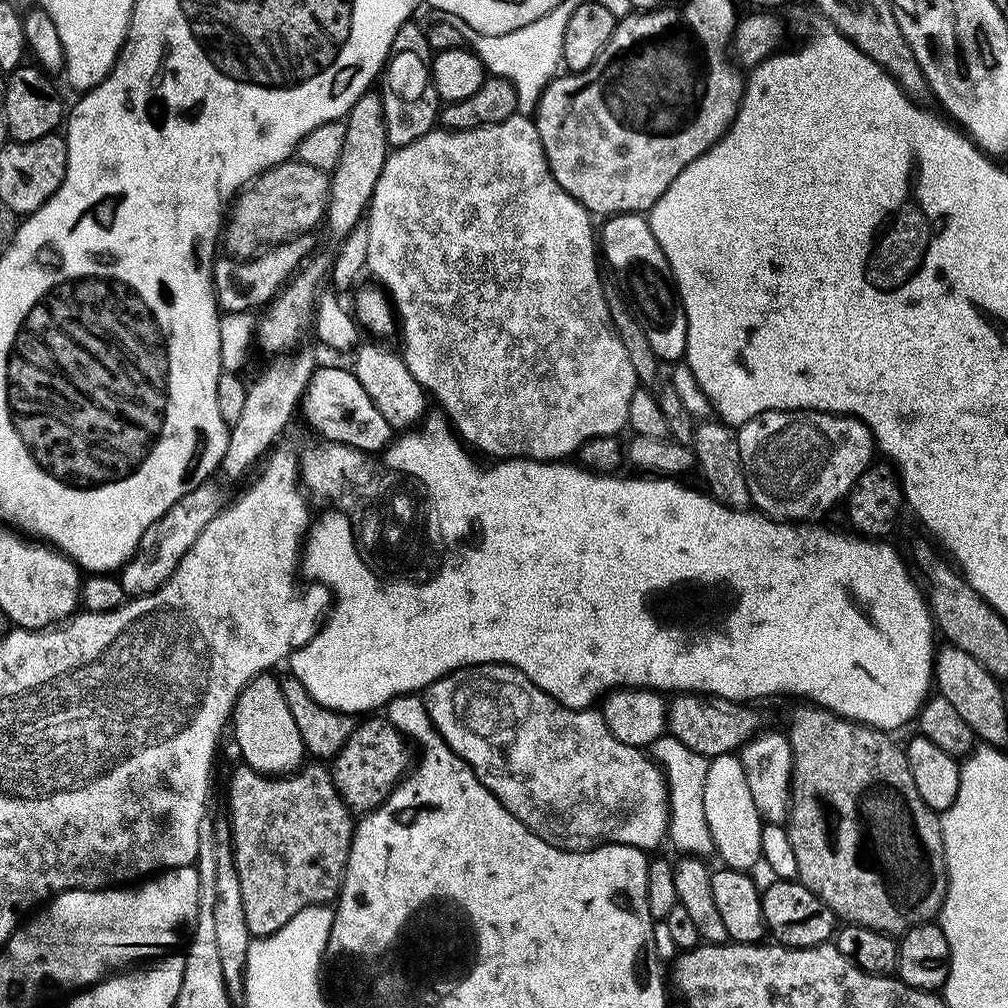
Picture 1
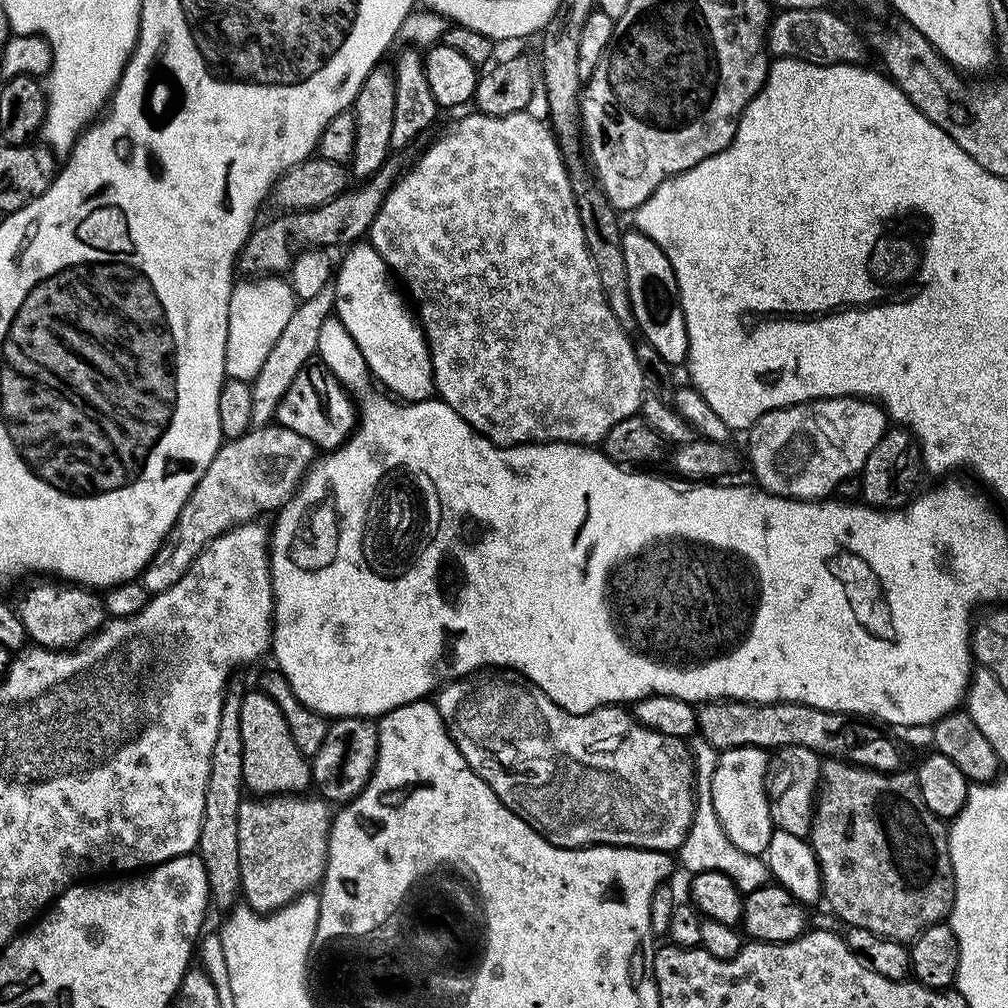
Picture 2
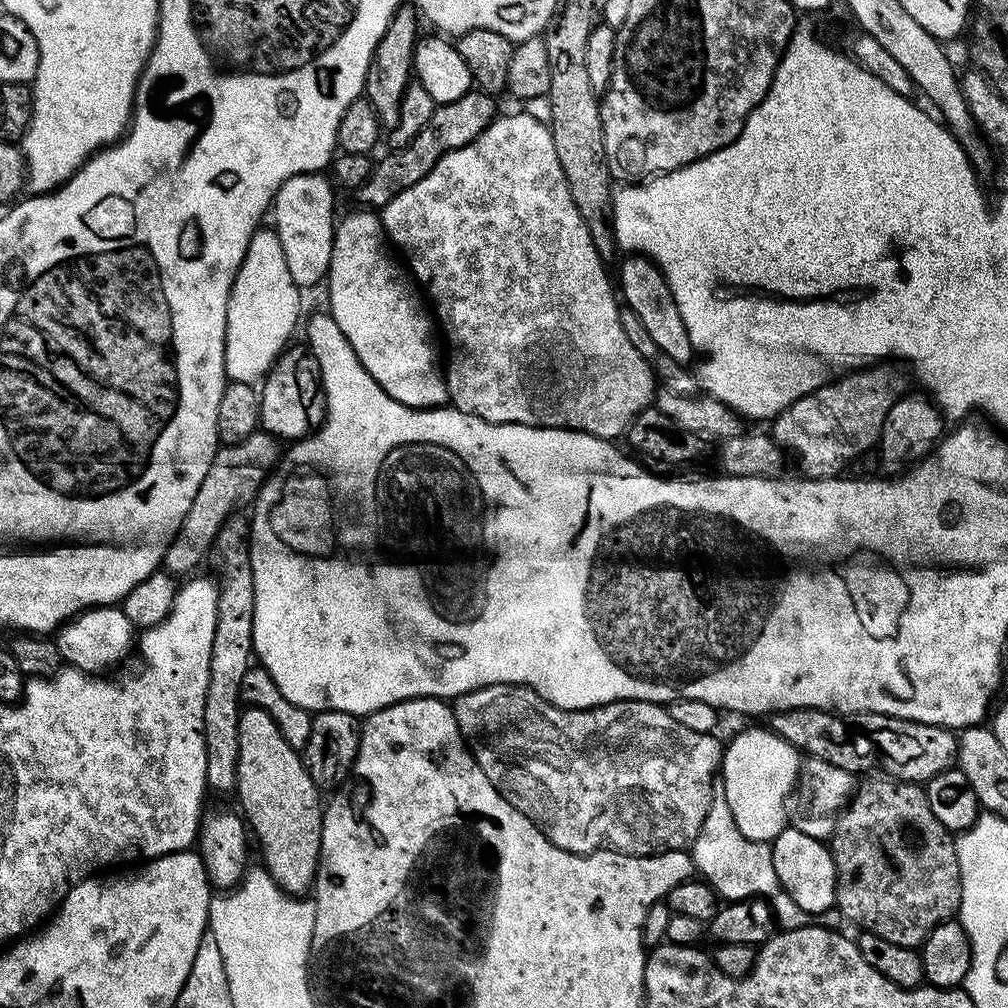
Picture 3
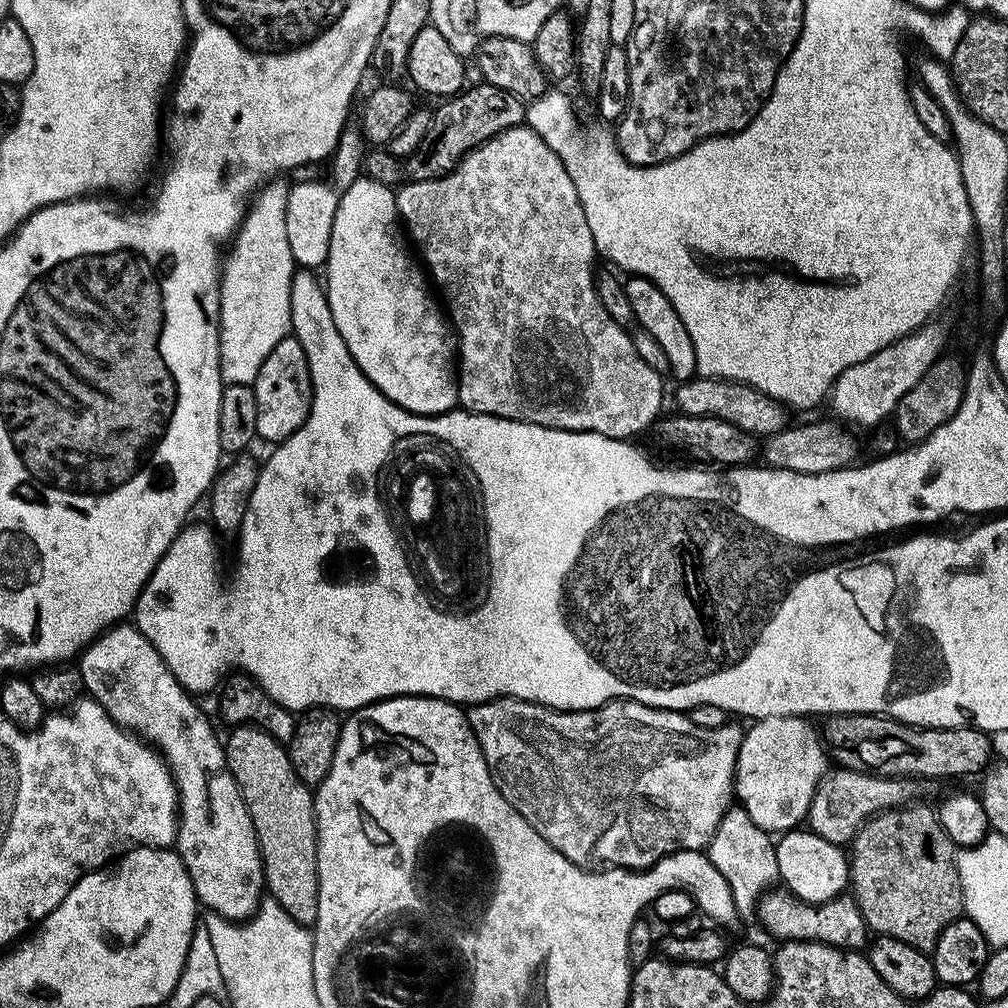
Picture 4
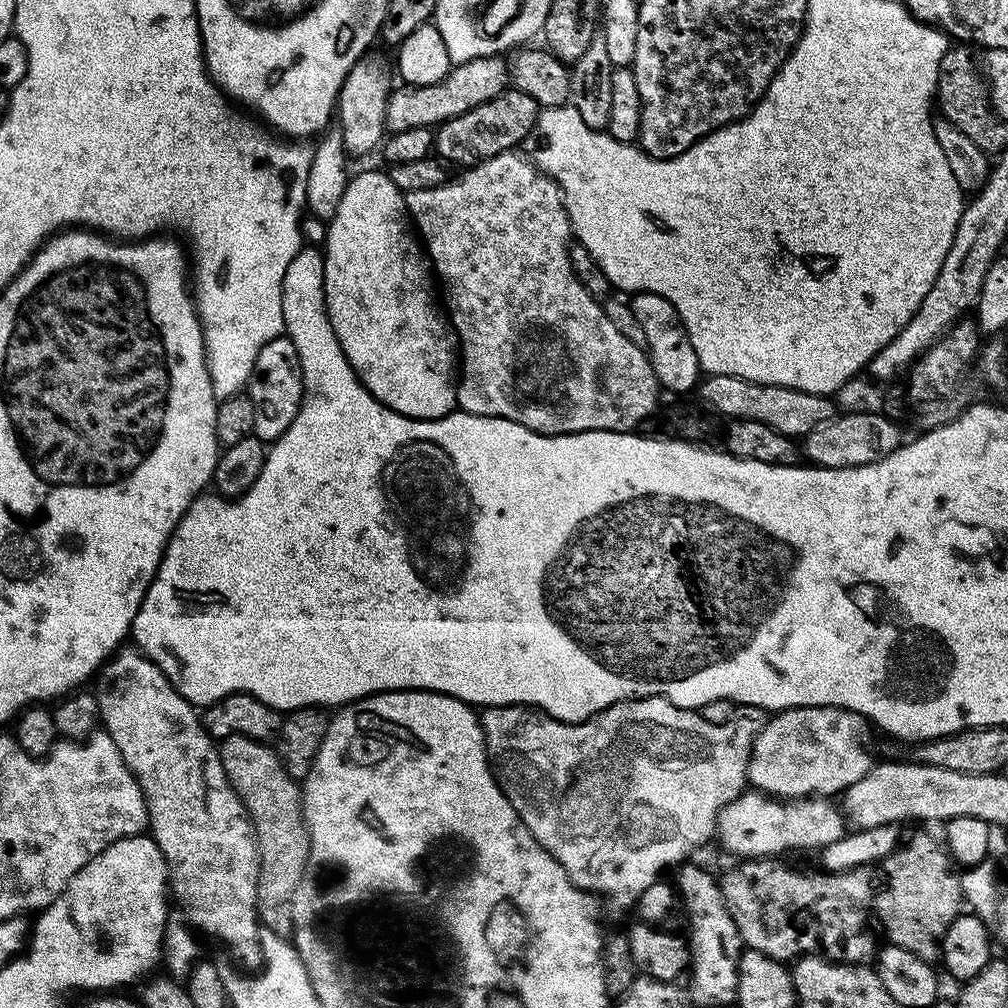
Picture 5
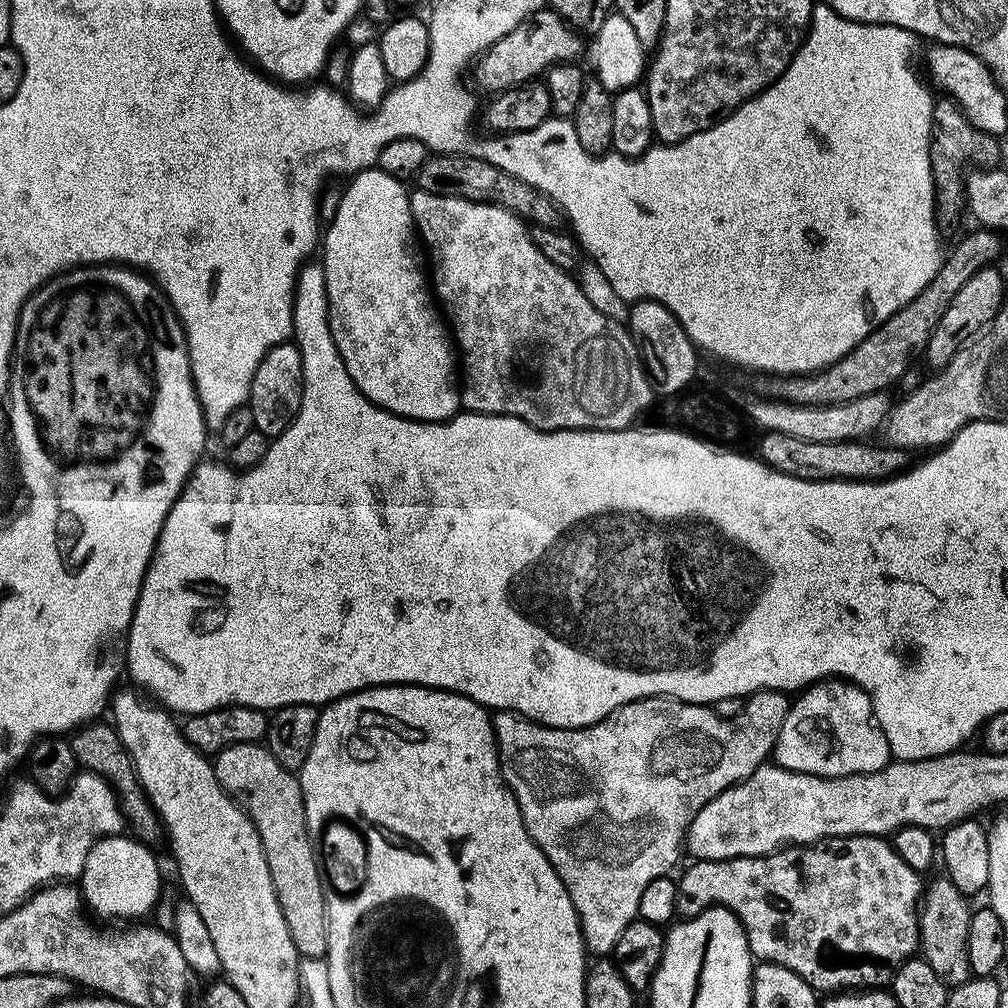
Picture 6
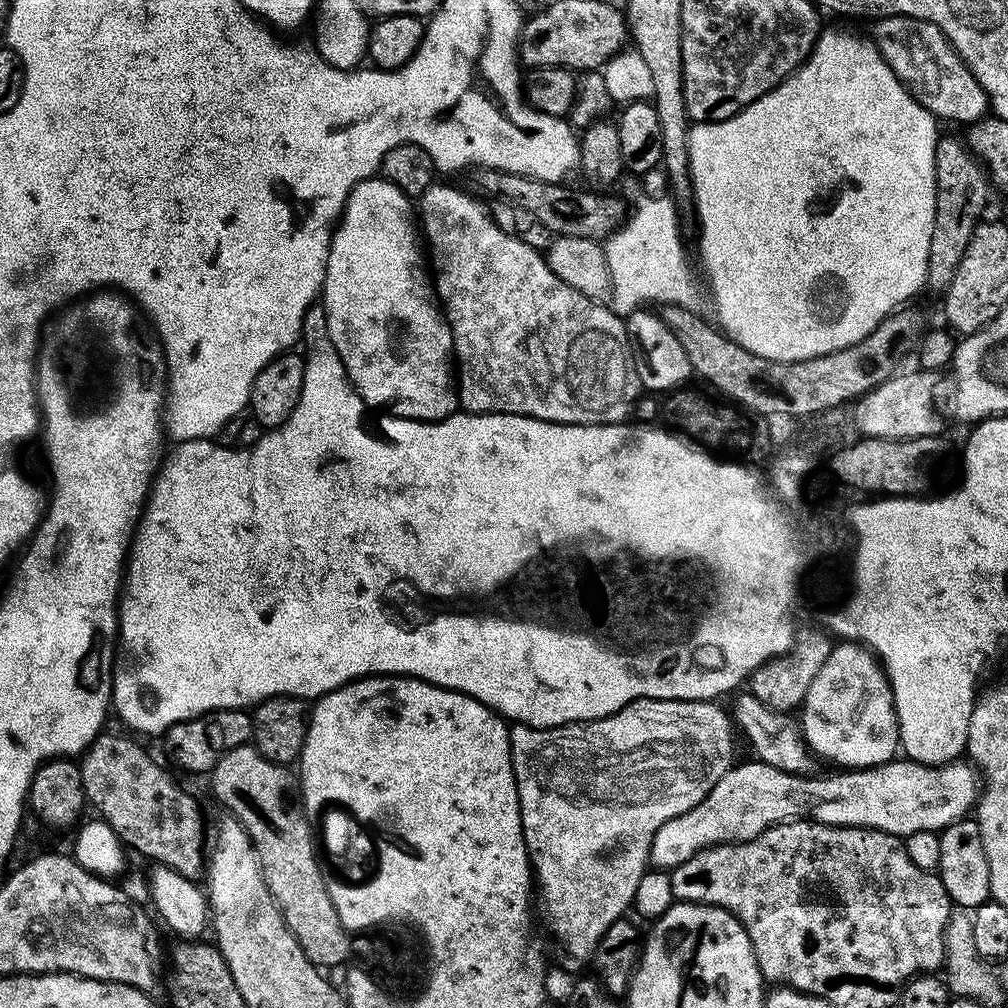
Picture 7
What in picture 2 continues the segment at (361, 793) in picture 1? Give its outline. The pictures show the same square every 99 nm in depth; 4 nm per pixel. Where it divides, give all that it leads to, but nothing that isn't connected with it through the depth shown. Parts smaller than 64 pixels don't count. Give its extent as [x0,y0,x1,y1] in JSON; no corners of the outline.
[310,716,377,806]

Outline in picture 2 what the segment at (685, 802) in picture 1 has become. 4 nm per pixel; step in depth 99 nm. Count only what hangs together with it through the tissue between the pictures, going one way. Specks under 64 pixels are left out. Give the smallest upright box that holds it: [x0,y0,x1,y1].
[678,734,769,894]

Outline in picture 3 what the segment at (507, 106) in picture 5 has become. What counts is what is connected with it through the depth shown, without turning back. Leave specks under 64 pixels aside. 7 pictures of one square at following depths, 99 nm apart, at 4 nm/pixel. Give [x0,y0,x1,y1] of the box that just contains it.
[354,90,498,210]

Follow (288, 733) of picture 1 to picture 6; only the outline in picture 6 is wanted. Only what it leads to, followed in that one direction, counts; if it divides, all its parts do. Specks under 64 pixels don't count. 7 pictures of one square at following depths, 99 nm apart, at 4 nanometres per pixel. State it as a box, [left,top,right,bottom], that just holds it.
[214,743,328,957]

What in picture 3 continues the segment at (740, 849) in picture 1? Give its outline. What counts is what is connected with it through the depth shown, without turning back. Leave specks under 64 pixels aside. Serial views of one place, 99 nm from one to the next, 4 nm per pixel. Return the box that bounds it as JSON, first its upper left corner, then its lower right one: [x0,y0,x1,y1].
[720,727,802,843]

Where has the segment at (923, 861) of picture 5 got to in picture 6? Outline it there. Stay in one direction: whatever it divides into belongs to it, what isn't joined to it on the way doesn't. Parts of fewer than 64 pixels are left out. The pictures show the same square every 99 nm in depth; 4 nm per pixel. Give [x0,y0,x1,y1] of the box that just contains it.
[919,878,973,986]

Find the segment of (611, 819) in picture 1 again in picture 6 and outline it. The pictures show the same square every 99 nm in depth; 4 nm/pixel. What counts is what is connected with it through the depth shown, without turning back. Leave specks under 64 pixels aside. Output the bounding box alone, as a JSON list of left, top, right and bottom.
[491,688,790,958]

